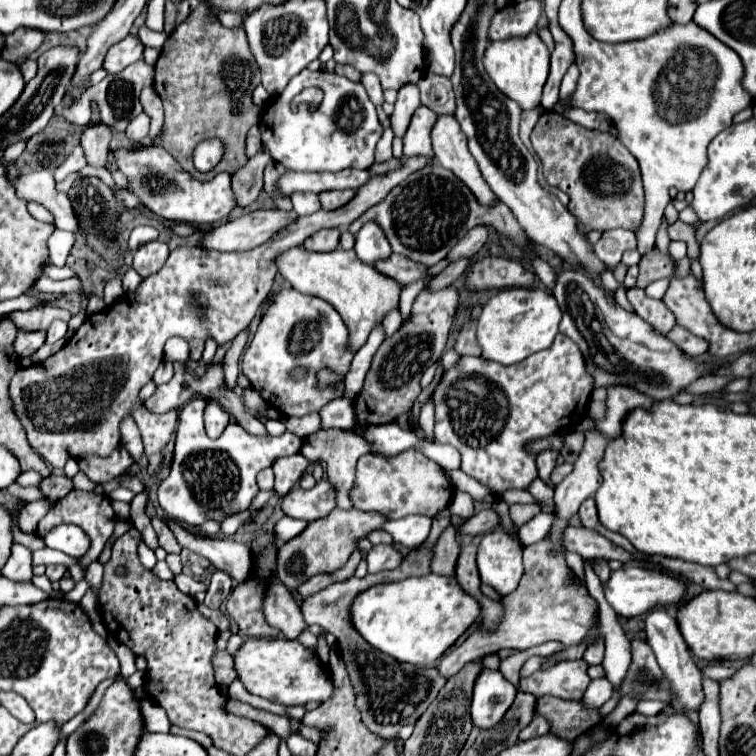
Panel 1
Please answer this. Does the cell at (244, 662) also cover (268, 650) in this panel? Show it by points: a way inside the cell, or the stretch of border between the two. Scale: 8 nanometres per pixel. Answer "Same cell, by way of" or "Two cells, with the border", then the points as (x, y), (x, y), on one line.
Same cell, by way of (252, 656)

